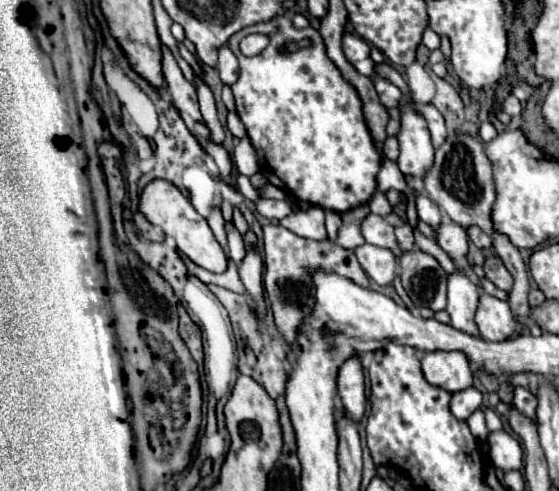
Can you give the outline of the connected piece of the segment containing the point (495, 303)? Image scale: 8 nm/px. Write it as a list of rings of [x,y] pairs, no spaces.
[[[486,293],[480,295],[476,323],[478,323],[482,339],[486,341],[506,341],[512,337],[516,327],[508,301],[502,301]]]

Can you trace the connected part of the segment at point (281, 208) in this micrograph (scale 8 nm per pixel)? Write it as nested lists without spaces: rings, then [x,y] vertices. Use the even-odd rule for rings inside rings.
[[[260,197],[256,201],[256,209],[262,217],[266,217],[270,221],[280,221],[292,213],[292,209],[286,201],[274,201],[274,199],[264,199],[264,197]]]

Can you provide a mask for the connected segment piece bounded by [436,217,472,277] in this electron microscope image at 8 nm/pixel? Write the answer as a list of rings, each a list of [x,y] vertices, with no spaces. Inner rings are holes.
[[[444,217],[440,223],[440,229],[436,231],[436,243],[448,253],[448,257],[454,261],[454,265],[460,273],[472,277],[472,267],[466,259],[466,255],[468,255],[468,231],[466,231],[466,227]]]

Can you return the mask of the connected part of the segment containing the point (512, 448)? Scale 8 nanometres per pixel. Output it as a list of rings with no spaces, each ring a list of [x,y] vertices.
[[[494,431],[488,435],[488,445],[490,459],[498,469],[522,469],[522,449],[512,435],[508,435],[506,431]]]

